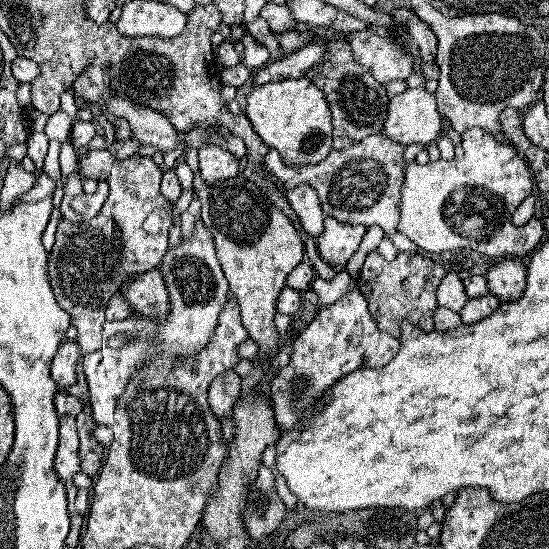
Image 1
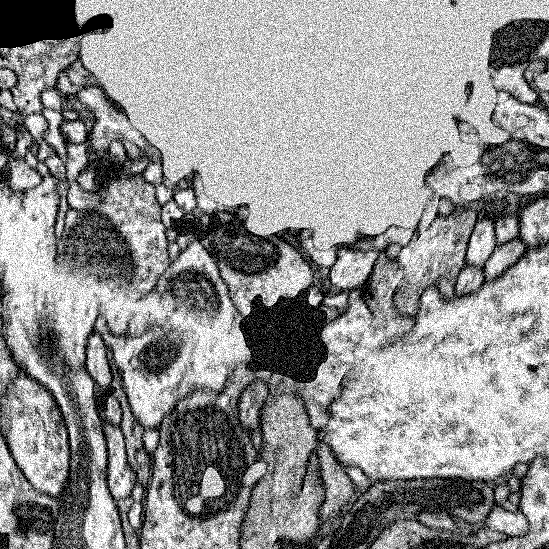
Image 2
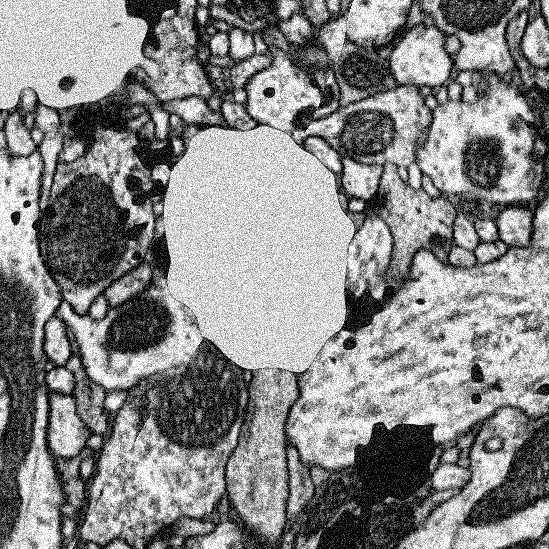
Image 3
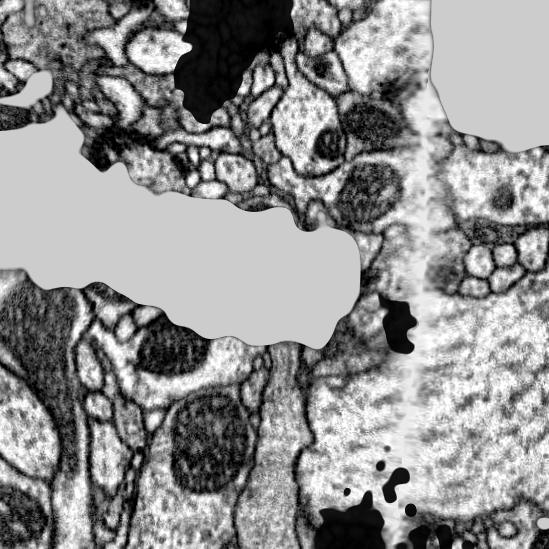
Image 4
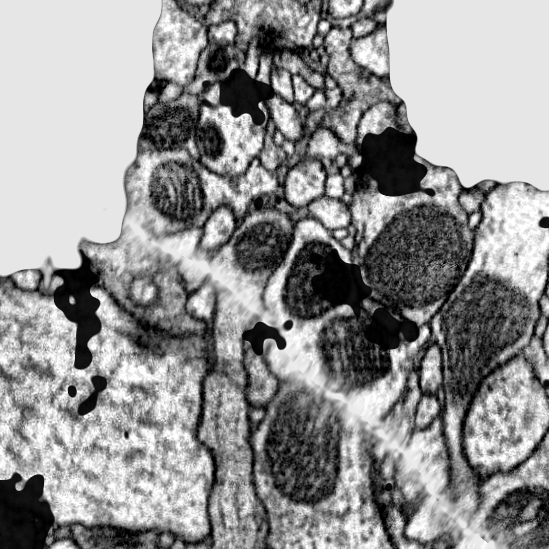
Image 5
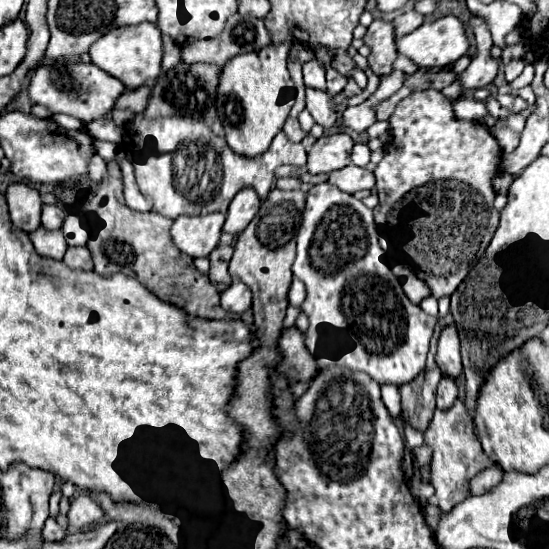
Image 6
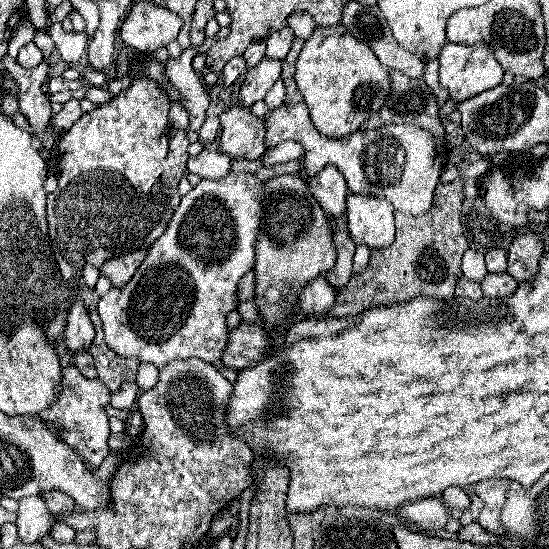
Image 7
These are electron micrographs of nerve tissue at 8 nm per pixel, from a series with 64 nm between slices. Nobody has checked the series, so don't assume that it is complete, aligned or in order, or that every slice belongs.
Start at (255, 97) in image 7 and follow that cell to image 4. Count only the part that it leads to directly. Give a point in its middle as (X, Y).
(260, 110)

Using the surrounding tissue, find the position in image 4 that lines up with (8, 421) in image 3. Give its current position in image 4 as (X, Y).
(55, 451)

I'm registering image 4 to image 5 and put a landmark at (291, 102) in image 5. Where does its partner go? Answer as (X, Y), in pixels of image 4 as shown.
(251, 99)

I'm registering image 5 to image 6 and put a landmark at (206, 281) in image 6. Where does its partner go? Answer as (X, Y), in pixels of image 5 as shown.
(174, 284)

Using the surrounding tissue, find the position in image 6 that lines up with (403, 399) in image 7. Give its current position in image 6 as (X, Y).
(128, 388)

